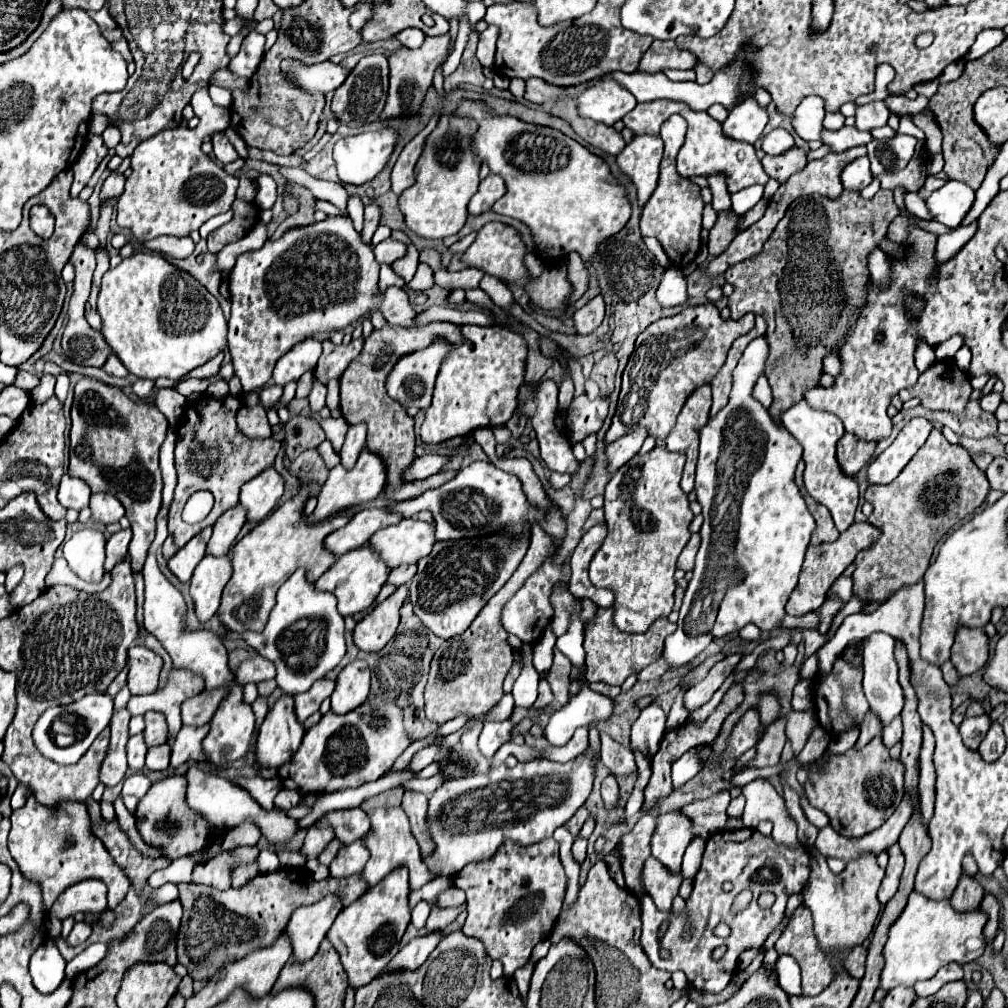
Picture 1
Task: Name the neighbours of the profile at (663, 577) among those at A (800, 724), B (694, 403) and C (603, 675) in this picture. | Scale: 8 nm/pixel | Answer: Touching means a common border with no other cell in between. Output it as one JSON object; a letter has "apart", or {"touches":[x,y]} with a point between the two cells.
{"A":"apart","B":{"touches":[683,466]},"C":{"touches":[632,632]}}

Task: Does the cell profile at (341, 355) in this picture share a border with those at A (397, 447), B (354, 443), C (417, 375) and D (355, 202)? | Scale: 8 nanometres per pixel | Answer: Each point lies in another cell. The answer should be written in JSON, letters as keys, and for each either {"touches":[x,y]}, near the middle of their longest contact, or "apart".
{"A":{"touches":[352,359]},"B":"apart","C":"apart","D":"apart"}

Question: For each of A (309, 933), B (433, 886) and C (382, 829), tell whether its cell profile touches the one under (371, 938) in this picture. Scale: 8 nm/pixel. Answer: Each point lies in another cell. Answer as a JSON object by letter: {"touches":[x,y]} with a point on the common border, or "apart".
{"A":{"touches":[334,921]},"B":{"touches":[408,901]},"C":{"touches":[391,872]}}

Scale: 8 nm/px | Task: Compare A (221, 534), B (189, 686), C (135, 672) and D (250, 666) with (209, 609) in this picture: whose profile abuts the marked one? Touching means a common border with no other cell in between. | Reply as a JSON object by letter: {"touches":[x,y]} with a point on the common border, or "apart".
{"A":{"touches":[217,556]},"B":"apart","C":"apart","D":"apart"}

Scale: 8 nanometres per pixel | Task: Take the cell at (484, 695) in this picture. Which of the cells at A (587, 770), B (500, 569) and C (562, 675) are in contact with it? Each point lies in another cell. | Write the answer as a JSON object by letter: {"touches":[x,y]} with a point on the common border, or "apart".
{"A":{"touches":[480,774]},"B":{"touches":[493,594]},"C":"apart"}

